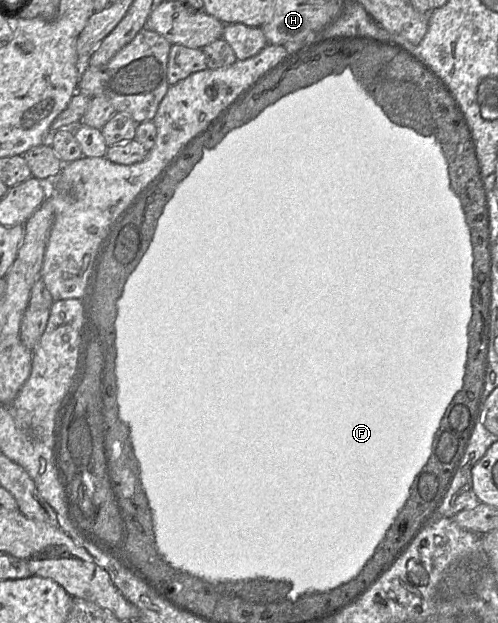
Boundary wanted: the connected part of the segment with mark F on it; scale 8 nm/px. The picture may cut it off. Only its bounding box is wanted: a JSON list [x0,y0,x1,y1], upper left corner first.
[116,69,472,600]

